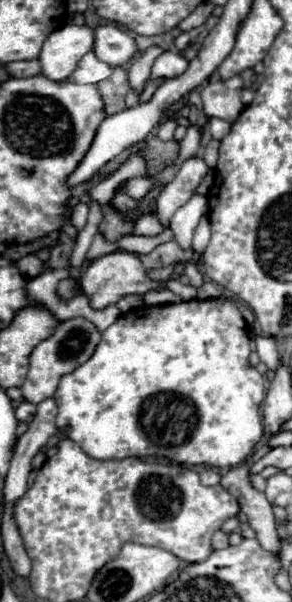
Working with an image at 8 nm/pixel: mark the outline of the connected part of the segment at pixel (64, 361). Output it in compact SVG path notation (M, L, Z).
M75 317L75 319L59 323L55 333L49 339L41 341L29 357L29 373L27 373L27 379L21 387L23 399L37 405L43 399L53 397L61 377L67 373L73 373L79 365L83 365L95 353L99 341L101 341L101 331L91 321L87 321L83 317Z

